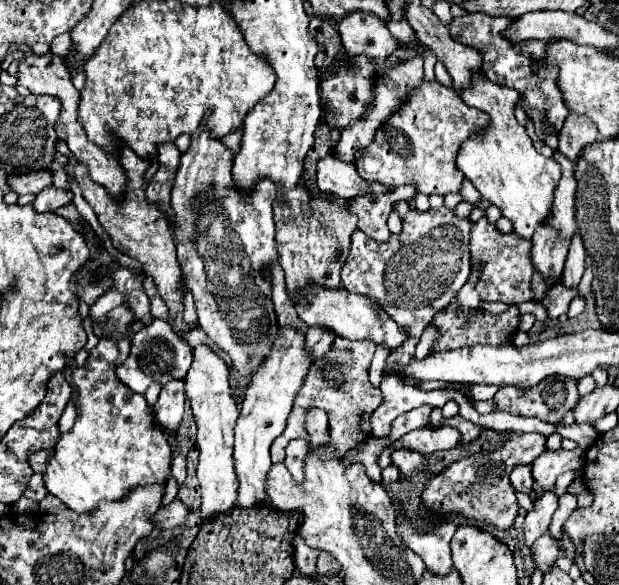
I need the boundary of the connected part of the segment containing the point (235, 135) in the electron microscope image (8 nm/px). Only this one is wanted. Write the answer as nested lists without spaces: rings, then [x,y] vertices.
[[[232,132],[232,134],[224,136],[222,138],[222,144],[226,148],[230,148],[234,154],[238,154],[240,152],[240,144],[242,144],[242,132]]]

